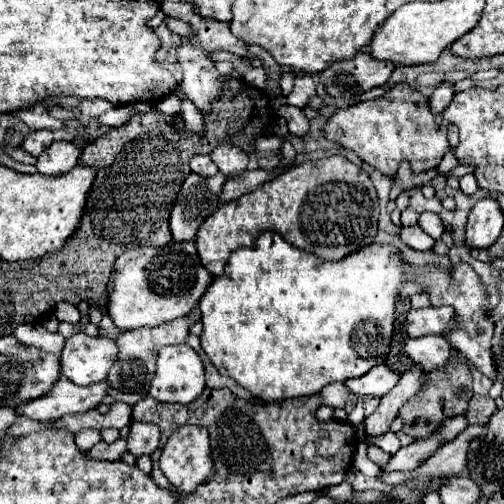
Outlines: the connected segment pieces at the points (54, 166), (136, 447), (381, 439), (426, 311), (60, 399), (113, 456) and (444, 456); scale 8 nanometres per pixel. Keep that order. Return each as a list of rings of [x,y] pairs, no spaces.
[[[54,142],[50,148],[46,148],[36,162],[36,168],[40,174],[46,176],[62,176],[70,172],[78,164],[80,148],[76,148],[72,142]]]
[[[132,422],[128,436],[128,452],[138,456],[152,454],[160,444],[160,428],[156,424]]]
[[[386,432],[386,434],[378,436],[378,438],[374,438],[372,444],[380,446],[388,454],[396,454],[400,450],[400,440],[398,440],[398,436],[394,432]]]
[[[450,306],[440,308],[418,308],[410,310],[406,316],[406,332],[410,338],[422,338],[428,334],[442,334],[448,322],[452,320],[454,310]]]
[[[60,376],[48,394],[18,406],[16,410],[32,420],[56,420],[64,414],[78,414],[96,408],[104,400],[108,388],[110,384],[106,380],[92,386],[76,386],[66,376]]]
[[[118,438],[114,444],[106,444],[104,440],[100,440],[92,450],[86,452],[86,456],[94,460],[120,460],[124,452],[126,452],[126,440]]]
[[[468,426],[456,440],[444,444],[428,462],[424,462],[422,468],[416,468],[412,472],[382,472],[380,480],[388,486],[396,486],[402,482],[428,484],[428,480],[434,480],[438,476],[462,474],[466,466],[468,444],[480,434],[484,434],[484,426]]]

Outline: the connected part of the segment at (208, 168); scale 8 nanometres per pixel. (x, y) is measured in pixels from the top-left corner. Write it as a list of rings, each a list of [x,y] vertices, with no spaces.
[[[194,156],[190,160],[190,170],[198,176],[216,176],[218,174],[218,168],[210,160],[210,156]]]

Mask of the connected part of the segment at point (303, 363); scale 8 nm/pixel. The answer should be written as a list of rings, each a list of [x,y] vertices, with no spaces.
[[[264,232],[256,244],[230,254],[224,274],[216,276],[202,296],[202,348],[220,374],[234,378],[264,402],[312,396],[326,384],[362,376],[386,360],[392,340],[394,302],[402,290],[406,270],[400,252],[390,244],[372,242],[360,252],[344,256],[344,260],[326,262],[292,248],[280,234]]]

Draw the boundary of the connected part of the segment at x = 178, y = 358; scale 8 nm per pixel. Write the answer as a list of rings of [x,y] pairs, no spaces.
[[[178,344],[178,346],[164,346],[158,352],[158,362],[156,362],[156,376],[150,384],[150,392],[156,400],[160,402],[180,402],[188,404],[200,396],[204,390],[204,364],[200,356],[196,354],[194,348],[188,344]]]

